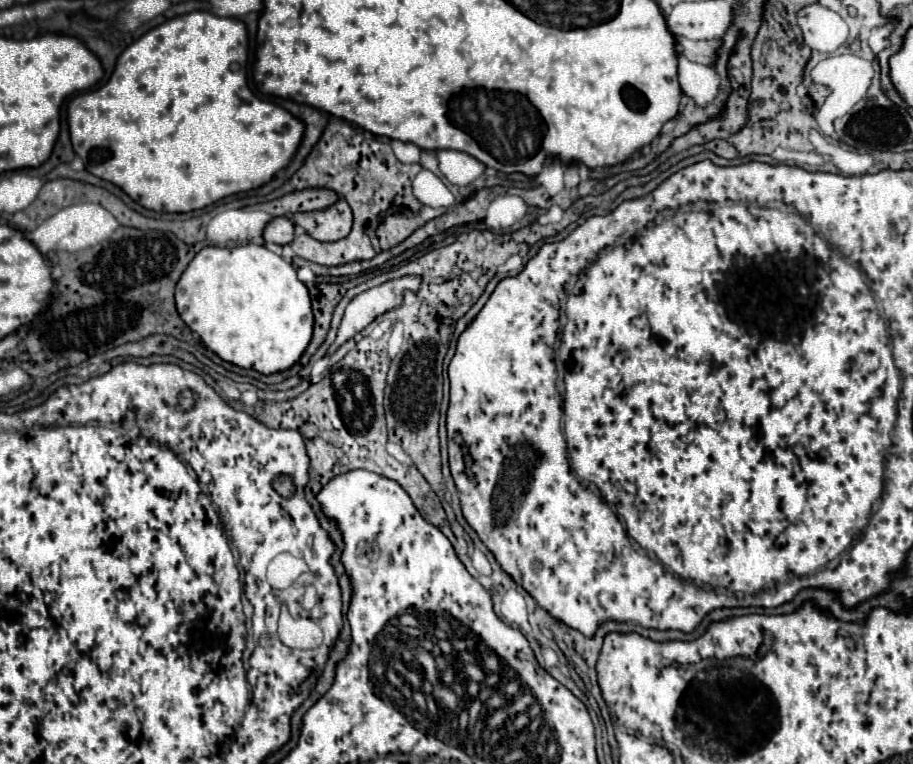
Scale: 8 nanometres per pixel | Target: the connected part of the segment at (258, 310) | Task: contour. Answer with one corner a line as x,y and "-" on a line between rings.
240,245
240,247
234,247
234,249
228,249
228,247
204,247
188,265
188,269
184,271
184,275
180,277
178,281
178,287
176,287
176,307
178,307
178,313
182,317
182,321
200,335
200,339
218,355
222,357
224,361
228,363
234,363
238,367
244,367
244,369
254,369
258,373
264,373
264,375
272,375
276,371
286,371
290,369
300,357
302,353
306,351
310,339
312,339
312,325
314,325
314,315
312,315
312,303
310,303
310,295
308,295
308,289
306,285
296,277
296,271
290,263
286,263
280,255
272,253
270,249
266,249
264,245

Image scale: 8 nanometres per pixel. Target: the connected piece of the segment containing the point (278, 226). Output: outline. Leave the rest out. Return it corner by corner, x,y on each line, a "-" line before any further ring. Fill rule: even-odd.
274,217
264,229
264,241
286,245
294,239
294,223
288,217

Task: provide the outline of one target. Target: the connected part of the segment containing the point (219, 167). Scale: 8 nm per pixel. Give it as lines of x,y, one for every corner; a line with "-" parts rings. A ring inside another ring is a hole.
194,11
188,15
174,17
172,21
166,21
162,25
150,29
148,33
144,33
136,43
126,47
126,51
118,57
116,69
104,87
100,87
98,91
88,91
88,93
76,95
68,105
68,125
70,125
72,147
74,147
76,155
82,157
86,171
118,185
120,189
124,189
124,193
128,197
138,201
142,207
160,211
160,213
198,211
228,195
258,189
258,187
266,185
268,181
272,181
272,177
280,169
284,169
292,161
294,153
298,151
302,135
304,135
304,123
298,117
294,117
290,111
286,111
274,103
262,101
250,91
248,75
244,71
246,61
248,61
248,49
250,49
250,43
248,43
248,31
246,31
244,21
232,19
232,17
218,17
208,11

